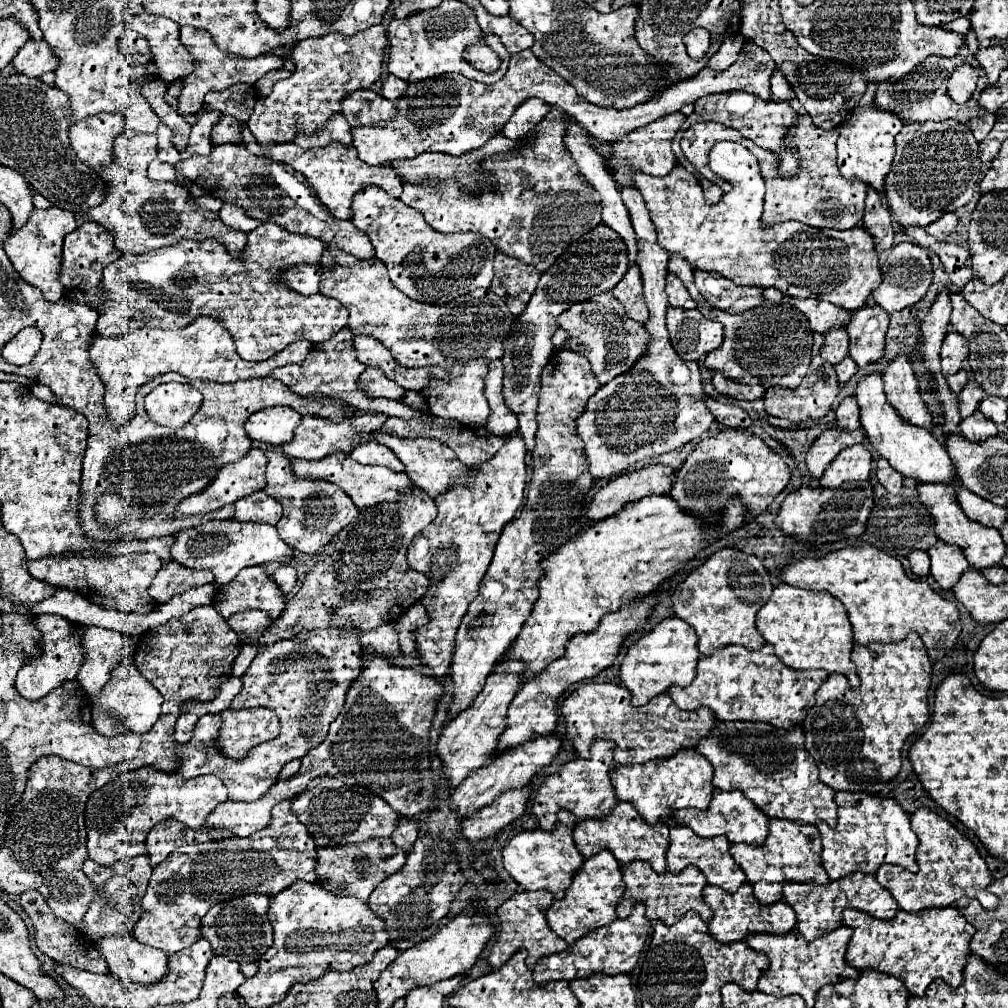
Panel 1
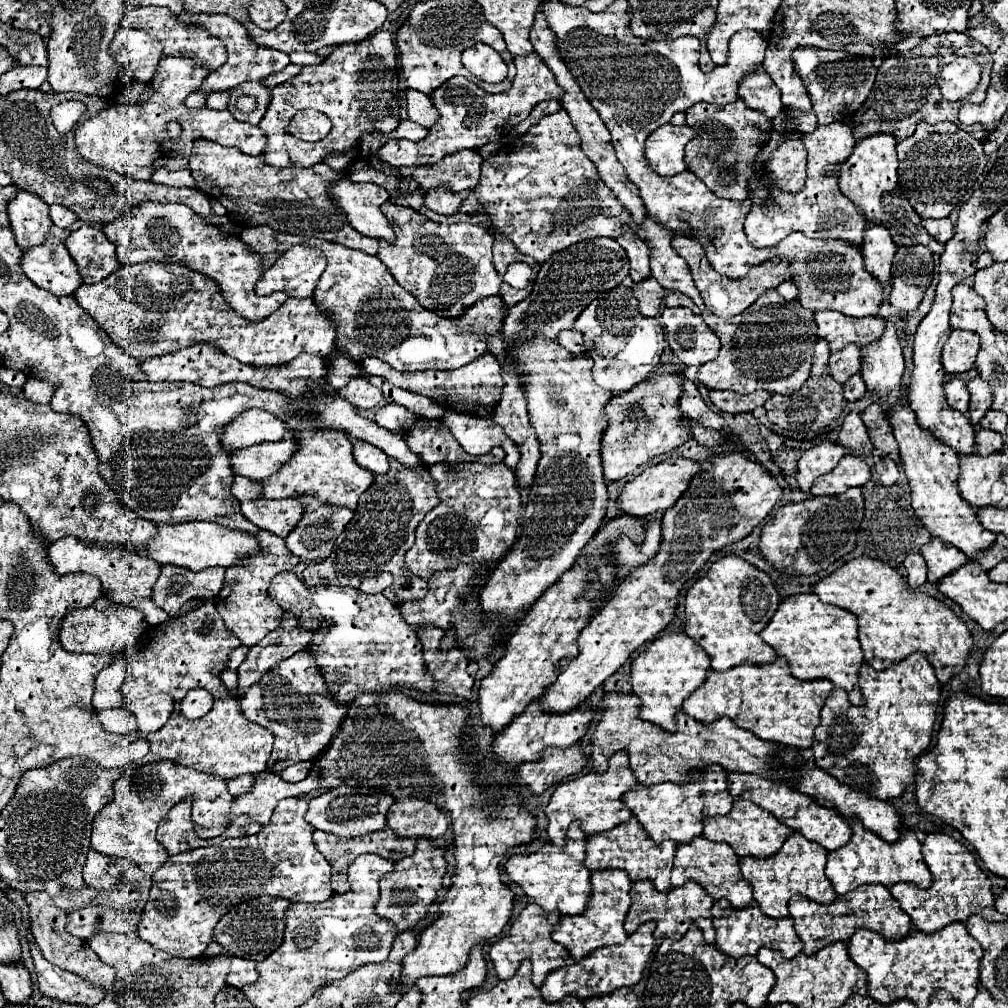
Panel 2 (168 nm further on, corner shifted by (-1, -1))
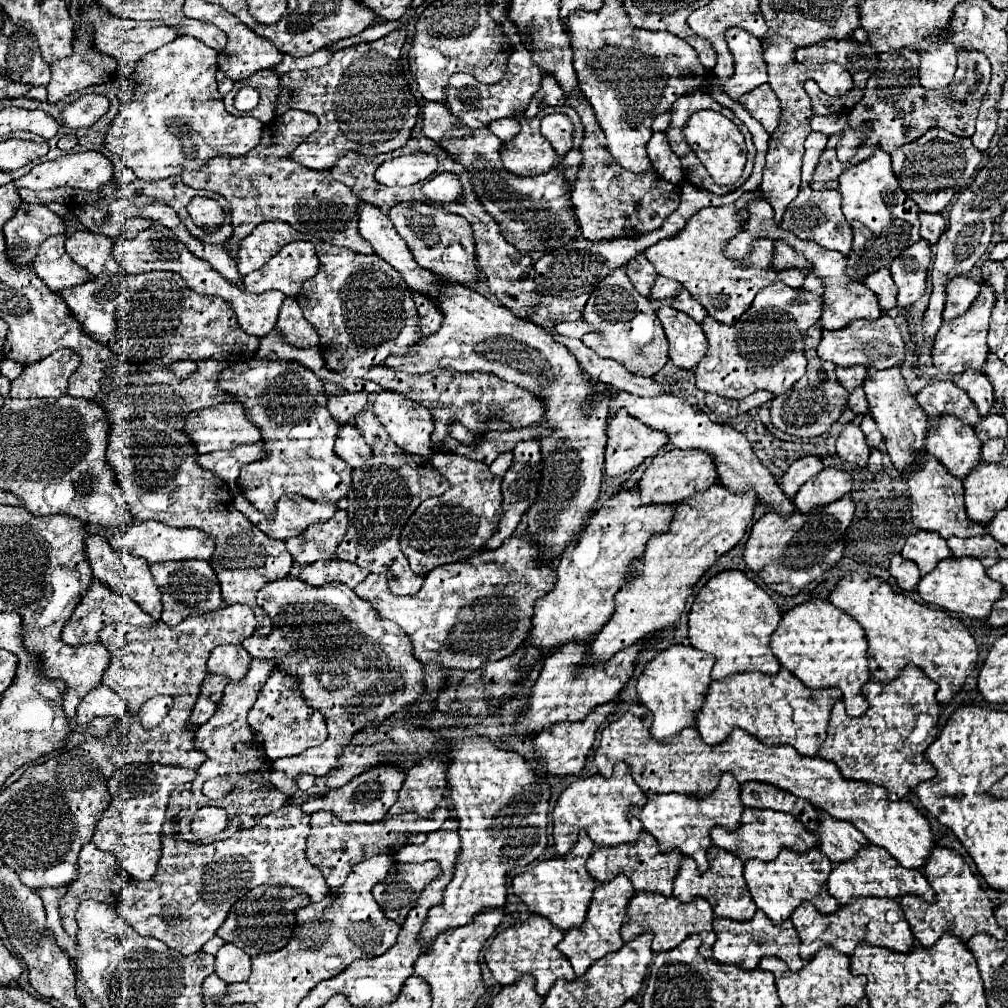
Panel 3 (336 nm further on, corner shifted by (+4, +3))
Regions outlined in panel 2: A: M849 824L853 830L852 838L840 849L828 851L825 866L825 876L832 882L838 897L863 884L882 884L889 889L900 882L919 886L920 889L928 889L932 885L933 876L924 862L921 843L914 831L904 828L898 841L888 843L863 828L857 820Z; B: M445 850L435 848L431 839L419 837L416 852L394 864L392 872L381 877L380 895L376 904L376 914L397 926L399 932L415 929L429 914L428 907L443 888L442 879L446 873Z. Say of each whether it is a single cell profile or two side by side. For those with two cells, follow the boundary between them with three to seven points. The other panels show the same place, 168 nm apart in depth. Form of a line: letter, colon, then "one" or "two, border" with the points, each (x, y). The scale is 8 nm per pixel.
A: one
B: one

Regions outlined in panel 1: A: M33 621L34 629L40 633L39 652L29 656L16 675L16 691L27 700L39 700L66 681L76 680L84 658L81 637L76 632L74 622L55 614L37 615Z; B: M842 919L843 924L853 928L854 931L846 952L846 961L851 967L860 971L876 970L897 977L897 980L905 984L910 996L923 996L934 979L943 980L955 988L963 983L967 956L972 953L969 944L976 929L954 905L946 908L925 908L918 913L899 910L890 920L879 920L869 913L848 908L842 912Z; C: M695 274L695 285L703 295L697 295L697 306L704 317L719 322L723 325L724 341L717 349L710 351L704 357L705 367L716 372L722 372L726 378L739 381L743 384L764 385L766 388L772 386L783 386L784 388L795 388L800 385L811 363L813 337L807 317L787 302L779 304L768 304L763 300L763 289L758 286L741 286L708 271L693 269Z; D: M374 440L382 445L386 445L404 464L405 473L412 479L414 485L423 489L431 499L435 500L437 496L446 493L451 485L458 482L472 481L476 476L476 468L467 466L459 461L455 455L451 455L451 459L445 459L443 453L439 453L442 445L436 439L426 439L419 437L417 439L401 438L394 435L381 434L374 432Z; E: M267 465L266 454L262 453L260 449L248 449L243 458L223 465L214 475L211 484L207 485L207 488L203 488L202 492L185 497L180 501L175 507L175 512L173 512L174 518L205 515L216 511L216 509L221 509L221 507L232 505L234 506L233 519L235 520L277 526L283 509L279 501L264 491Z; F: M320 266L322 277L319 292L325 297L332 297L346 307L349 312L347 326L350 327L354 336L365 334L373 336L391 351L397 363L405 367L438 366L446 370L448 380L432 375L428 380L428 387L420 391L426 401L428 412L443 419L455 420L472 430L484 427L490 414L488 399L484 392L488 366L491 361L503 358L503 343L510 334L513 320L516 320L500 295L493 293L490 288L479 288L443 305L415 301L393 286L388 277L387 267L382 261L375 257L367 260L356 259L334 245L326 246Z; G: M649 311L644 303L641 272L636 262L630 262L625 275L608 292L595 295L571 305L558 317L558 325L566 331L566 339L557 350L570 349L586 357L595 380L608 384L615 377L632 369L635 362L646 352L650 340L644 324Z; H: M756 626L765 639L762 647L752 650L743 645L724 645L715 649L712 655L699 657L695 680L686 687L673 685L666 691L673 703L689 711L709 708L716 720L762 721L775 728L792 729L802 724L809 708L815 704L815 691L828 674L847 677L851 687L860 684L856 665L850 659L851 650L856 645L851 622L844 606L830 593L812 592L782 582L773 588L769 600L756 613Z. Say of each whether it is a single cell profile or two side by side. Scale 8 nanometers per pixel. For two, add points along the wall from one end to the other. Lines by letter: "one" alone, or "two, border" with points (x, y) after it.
A: one
B: one
C: two, border (702, 297), (714, 307), (732, 313), (742, 312), (764, 302)
D: one
E: two, border (263, 490), (259, 489), (251, 492), (230, 504)
F: one
G: two, border (608, 291), (623, 307), (624, 312), (629, 317), (643, 324)
H: two, border (765, 642), (773, 648), (774, 654), (791, 668), (821, 668), (827, 674)

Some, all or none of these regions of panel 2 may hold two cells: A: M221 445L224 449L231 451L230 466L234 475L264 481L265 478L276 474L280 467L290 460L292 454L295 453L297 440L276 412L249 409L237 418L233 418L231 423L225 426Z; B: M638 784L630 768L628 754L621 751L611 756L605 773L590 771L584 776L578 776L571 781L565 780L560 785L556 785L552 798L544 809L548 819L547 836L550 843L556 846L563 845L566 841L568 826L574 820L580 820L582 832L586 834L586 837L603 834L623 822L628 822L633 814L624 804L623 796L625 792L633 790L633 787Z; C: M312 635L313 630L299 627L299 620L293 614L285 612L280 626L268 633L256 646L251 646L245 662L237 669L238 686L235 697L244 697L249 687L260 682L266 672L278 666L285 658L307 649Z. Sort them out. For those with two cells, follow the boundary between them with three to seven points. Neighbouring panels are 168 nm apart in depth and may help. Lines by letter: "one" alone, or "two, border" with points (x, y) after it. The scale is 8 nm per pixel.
A: two, border (288, 430), (279, 441), (263, 441), (231, 451)
B: one
C: one

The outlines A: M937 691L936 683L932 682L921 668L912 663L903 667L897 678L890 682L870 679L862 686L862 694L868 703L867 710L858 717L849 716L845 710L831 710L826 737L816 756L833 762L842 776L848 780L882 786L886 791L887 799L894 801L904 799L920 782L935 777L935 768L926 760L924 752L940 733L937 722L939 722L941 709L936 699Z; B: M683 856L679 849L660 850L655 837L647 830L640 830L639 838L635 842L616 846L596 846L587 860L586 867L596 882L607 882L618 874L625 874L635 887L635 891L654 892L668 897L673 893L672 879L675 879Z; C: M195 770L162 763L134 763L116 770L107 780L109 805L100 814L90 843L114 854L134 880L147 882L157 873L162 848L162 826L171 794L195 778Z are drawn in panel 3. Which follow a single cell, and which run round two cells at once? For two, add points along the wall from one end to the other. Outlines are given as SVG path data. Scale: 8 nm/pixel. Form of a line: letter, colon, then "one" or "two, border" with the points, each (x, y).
A: one
B: one
C: one

